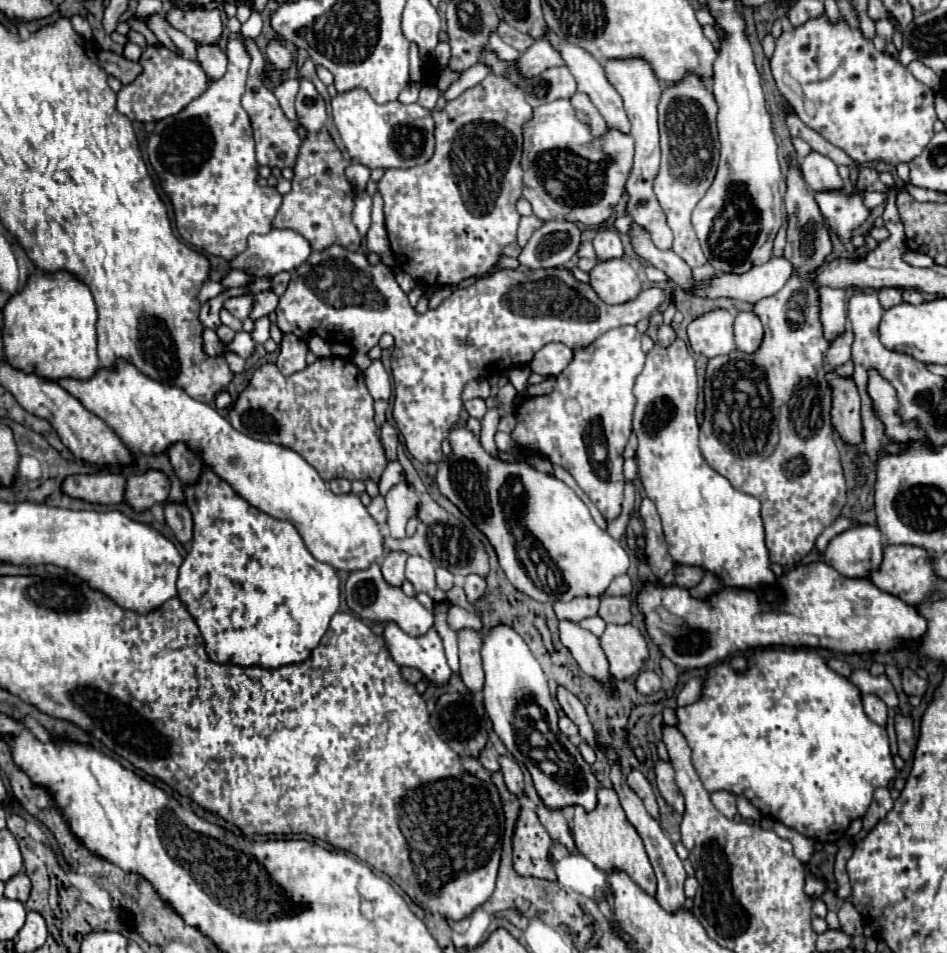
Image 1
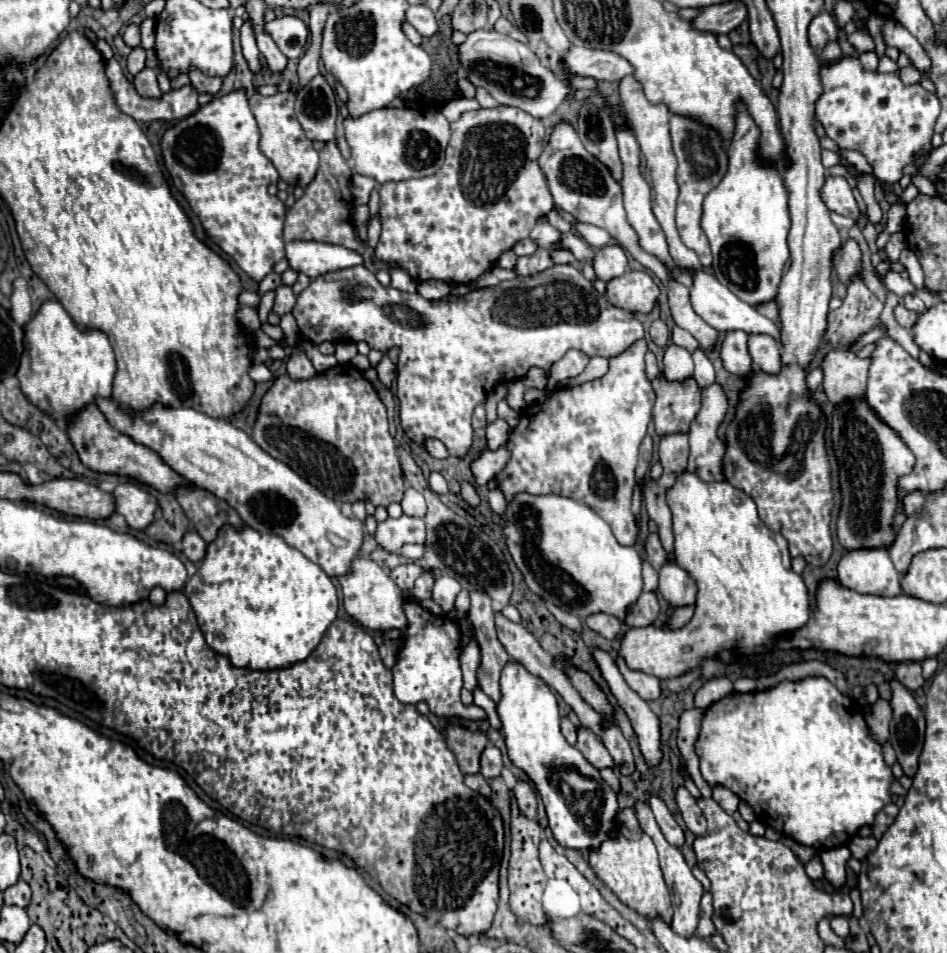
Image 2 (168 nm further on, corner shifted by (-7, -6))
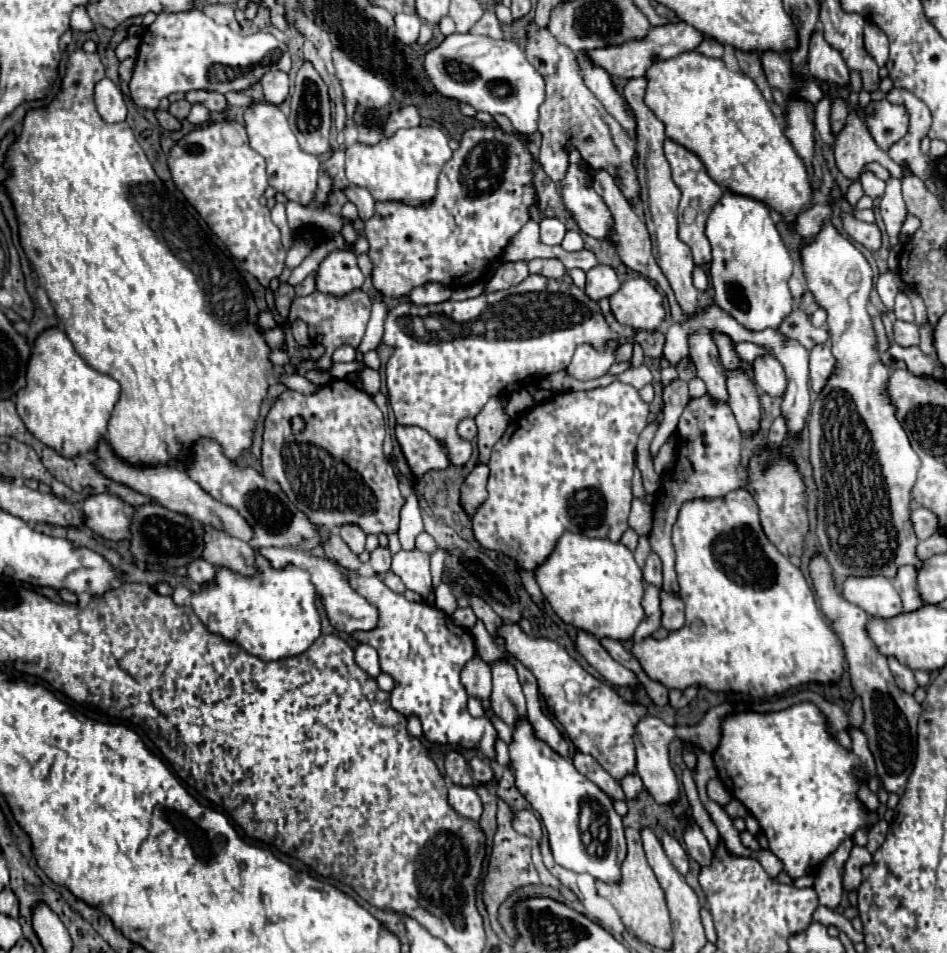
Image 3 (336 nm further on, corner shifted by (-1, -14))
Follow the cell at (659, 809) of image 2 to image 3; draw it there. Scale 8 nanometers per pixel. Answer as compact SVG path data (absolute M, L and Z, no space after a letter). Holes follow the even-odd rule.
M662 832L660 834L660 842L664 846L664 852L666 856L670 858L670 862L676 866L676 870L686 876L688 874L688 856L686 856L686 850L682 848L682 844L678 840L674 840L668 832Z

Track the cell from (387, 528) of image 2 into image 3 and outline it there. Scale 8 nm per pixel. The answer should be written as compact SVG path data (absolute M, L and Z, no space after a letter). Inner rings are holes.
M376 548L370 554L370 566L376 574L386 574L390 570L390 560L392 560L392 554L388 548Z

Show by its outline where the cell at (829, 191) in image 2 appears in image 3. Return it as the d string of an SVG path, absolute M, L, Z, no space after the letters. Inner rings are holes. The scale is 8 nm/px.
M842 214L842 222L844 222L846 232L856 242L860 242L864 248L868 248L868 250L874 252L874 250L878 250L882 246L882 232L880 232L880 228L878 228L876 222L866 224L866 222L856 220L852 214Z

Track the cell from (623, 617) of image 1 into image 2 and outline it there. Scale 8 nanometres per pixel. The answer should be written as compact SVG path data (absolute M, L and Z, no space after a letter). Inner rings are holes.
M642 592L640 598L626 608L624 624L628 628L650 626L656 616L658 616L658 600L656 600L656 594L654 592Z

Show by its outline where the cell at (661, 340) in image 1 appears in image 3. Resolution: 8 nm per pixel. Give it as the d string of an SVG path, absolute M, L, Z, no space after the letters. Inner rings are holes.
M674 380L668 388L664 388L664 394L662 394L662 400L664 400L664 420L650 444L650 454L652 458L658 454L660 446L666 442L666 438L676 430L678 426L678 418L682 414L682 410L686 408L686 404L690 402L690 396L688 396L688 382L682 382L682 380Z

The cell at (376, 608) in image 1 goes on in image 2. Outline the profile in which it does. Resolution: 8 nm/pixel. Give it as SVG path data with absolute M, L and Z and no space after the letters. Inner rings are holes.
M360 556L358 560L354 560L354 572L350 572L350 576L342 576L338 580L340 580L340 586L342 586L346 612L356 622L360 622L364 628L378 630L378 632L406 630L408 628L402 590L394 584L390 574L384 568L380 568L376 562Z

